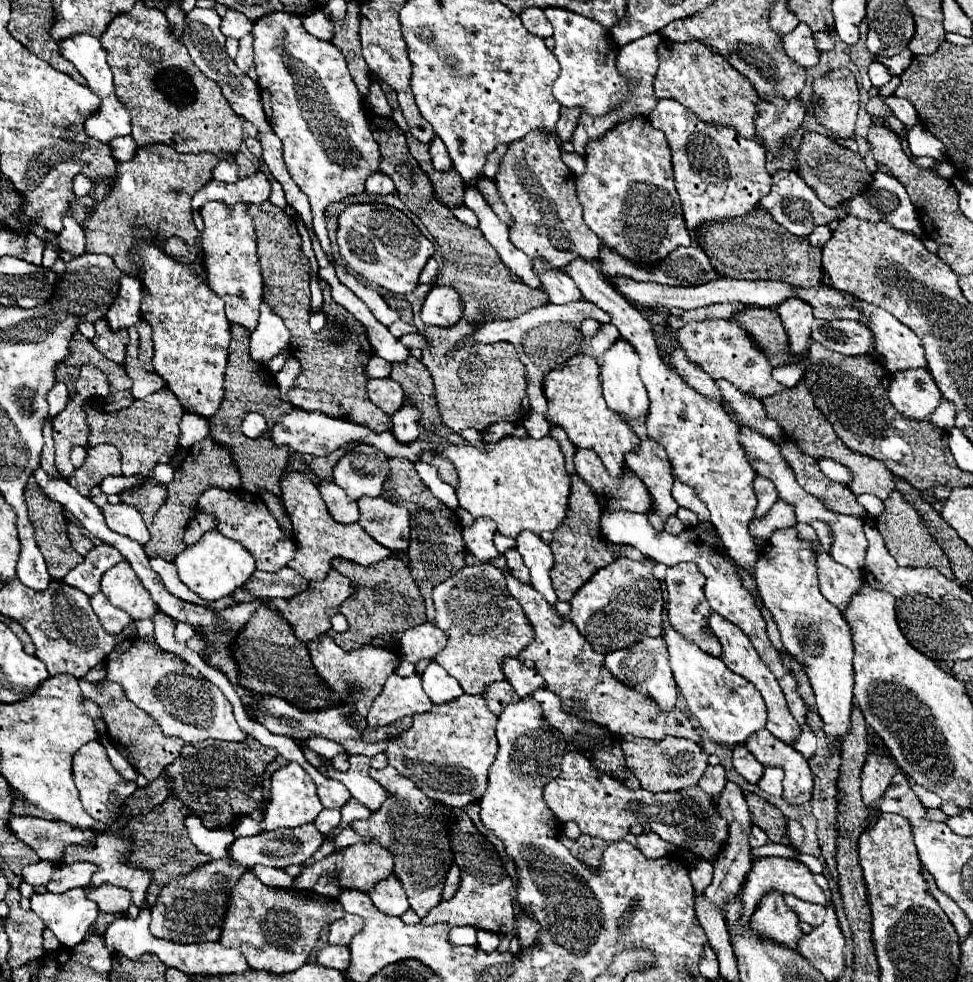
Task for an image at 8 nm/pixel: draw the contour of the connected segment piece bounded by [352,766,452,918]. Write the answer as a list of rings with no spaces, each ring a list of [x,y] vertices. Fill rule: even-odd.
[[[392,766],[380,770],[370,768],[370,776],[394,794],[394,802],[382,804],[382,808],[372,812],[368,820],[354,820],[352,828],[366,840],[382,842],[382,846],[394,854],[394,870],[408,894],[410,908],[424,918],[442,900],[446,870],[452,864],[452,850],[446,838],[446,808],[430,800],[412,780],[398,774]]]

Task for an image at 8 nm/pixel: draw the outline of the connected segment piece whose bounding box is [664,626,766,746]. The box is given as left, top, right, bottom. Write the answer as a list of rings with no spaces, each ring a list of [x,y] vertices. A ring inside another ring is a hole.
[[[670,626],[664,630],[664,640],[670,652],[670,666],[674,672],[674,680],[686,700],[686,706],[700,722],[704,734],[718,746],[736,746],[750,738],[750,734],[762,730],[766,726],[766,704],[758,690],[754,690],[752,682],[746,682],[740,674],[734,674],[726,664],[702,652],[698,646],[682,640]]]

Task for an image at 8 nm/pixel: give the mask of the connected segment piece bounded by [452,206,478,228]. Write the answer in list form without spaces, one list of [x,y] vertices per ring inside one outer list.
[[[460,206],[460,208],[454,208],[452,212],[454,212],[454,216],[456,216],[460,222],[464,222],[464,224],[468,224],[468,226],[478,228],[478,218],[476,218],[476,214],[474,214],[470,208]]]

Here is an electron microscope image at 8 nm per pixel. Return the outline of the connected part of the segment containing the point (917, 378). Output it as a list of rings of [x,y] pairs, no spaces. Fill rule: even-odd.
[[[910,368],[894,372],[888,390],[889,400],[902,416],[928,420],[930,412],[940,406],[942,392],[930,370]]]

